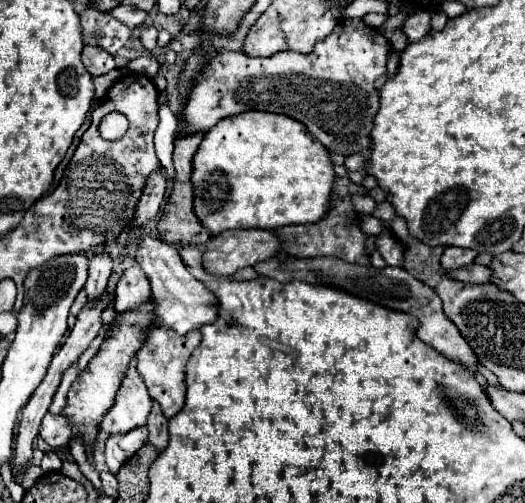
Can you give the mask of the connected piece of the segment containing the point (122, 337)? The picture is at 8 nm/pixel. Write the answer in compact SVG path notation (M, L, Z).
M153 305L149 307L141 307L141 311L125 311L121 313L119 321L117 321L117 327L111 335L111 339L107 339L107 343L101 345L99 353L89 361L87 369L77 377L77 381L73 383L69 395L67 395L67 407L63 409L63 415L73 423L73 435L75 433L83 433L83 441L91 443L97 435L97 423L103 419L105 411L113 405L113 399L115 399L115 393L117 393L117 387L127 371L127 365L129 365L129 359L139 351L141 347L141 339L143 339L143 333L141 329L147 329L151 327L149 323L149 309L153 311Z

